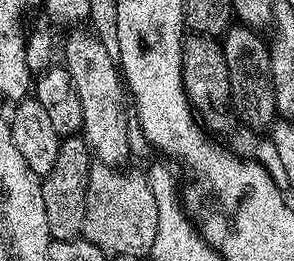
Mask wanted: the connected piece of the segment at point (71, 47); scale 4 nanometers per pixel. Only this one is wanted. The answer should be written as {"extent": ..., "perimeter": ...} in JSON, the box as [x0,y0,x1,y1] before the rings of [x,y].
{"extent":[62,31,131,166],"perimeter":[[[91,31],[68,35],[67,42],[63,45],[63,61],[62,64],[71,76],[73,87],[77,91],[77,99],[81,99],[83,120],[81,137],[84,137],[82,140],[86,148],[93,151],[100,165],[125,166],[123,164],[131,157],[129,147],[131,125],[129,101],[125,96],[125,85],[121,80],[121,70],[117,62],[109,57],[105,47]]]}

